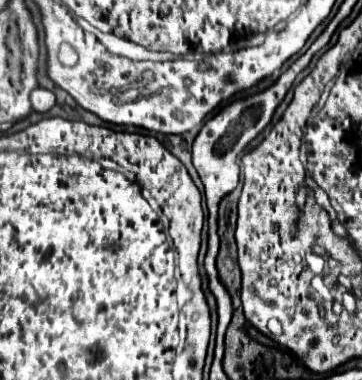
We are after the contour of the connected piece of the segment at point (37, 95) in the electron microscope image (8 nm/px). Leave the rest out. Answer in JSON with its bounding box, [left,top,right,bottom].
[32,89,56,111]

